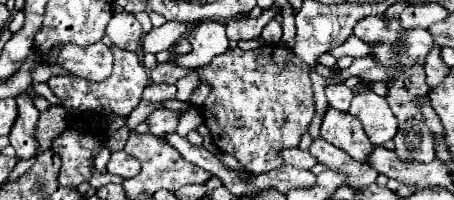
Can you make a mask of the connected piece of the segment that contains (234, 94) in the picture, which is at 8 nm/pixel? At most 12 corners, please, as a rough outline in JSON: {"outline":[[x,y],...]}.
{"outline":[[283,46],[199,70],[213,144],[261,174],[315,116],[311,68]]}

